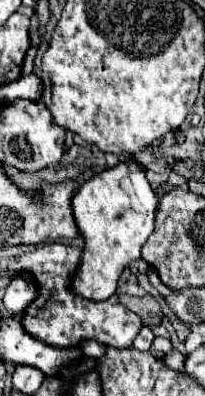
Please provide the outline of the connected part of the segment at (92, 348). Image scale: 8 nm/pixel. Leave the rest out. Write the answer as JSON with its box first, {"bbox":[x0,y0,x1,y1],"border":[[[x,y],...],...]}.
{"bbox":[82,342,106,360],"border":[[[96,342],[82,344],[82,350],[86,352],[86,358],[92,358],[92,360],[100,360],[106,354],[106,348],[100,346],[100,344],[96,344]]]}

